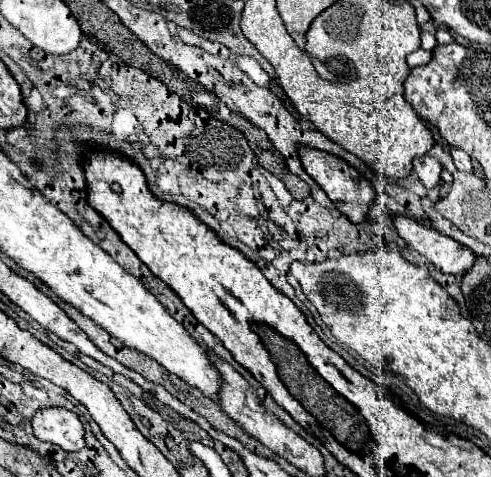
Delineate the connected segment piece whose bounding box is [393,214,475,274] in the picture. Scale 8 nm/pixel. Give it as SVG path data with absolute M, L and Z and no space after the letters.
M393 214L393 224L407 246L427 256L433 266L445 274L465 274L471 268L471 262L475 262L475 254L467 246L455 242L435 228L421 226L417 220L405 214Z

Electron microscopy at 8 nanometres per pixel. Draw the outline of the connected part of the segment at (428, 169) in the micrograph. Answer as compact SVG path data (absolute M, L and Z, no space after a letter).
M423 154L423 156L417 156L413 160L413 170L419 174L419 180L425 184L425 188L431 190L433 186L437 186L443 166L439 164L437 158L433 158L429 154Z

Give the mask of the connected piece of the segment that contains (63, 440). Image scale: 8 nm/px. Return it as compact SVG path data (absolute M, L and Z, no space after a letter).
M61 406L37 410L32 420L33 432L41 442L55 444L85 444L83 424L79 416Z

